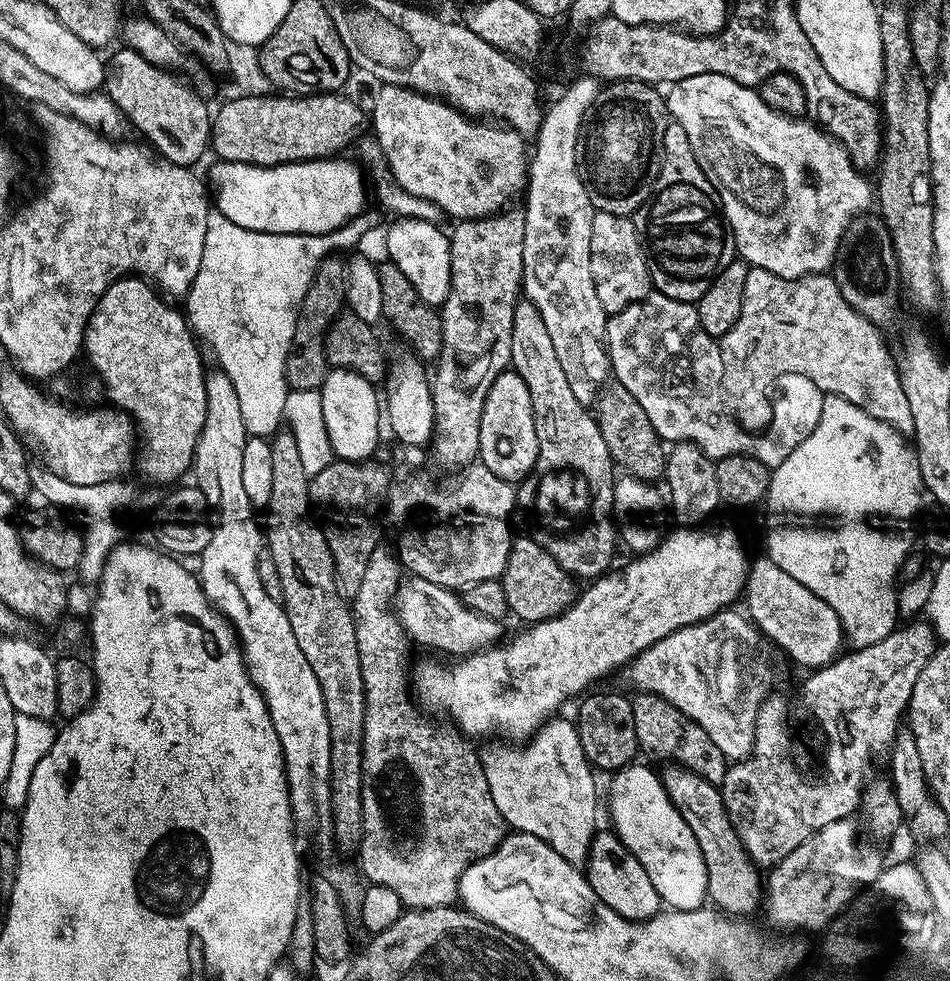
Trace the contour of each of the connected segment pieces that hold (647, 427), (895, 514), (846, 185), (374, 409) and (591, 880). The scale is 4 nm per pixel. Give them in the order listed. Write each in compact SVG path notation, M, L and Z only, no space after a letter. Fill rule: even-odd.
M617 382L603 389L596 402L596 421L613 461L629 475L648 483L661 481L665 472L667 453L663 441L654 430L648 415L630 391Z
M825 395L822 402L822 416L818 421L818 426L812 434L804 442L795 448L795 450L786 457L781 464L775 465L775 468L771 471L770 479L768 481L768 494L766 497L766 504L769 504L772 508L777 508L777 513L790 514L794 510L799 512L832 512L840 520L838 530L829 530L826 534L813 534L812 532L792 532L790 533L790 544L786 546L778 546L777 548L766 548L767 555L772 561L777 564L786 574L790 574L790 578L794 578L813 594L819 597L828 605L829 608L835 613L837 619L841 623L843 635L848 635L848 640L852 643L853 649L860 649L862 647L868 647L872 643L877 643L880 639L886 638L894 629L894 623L892 618L897 617L896 610L896 595L894 593L894 584L892 588L892 579L896 576L896 571L900 568L900 563L903 560L908 560L910 553L904 549L904 544L907 542L906 538L902 538L895 530L888 530L883 532L880 528L875 528L872 524L867 524L866 512L868 510L868 504L872 504L873 512L878 516L889 516L892 522L899 522L904 516L917 515L918 510L916 507L920 504L920 496L922 497L920 483L920 467L916 461L915 451L910 447L903 435L897 432L886 422L882 422L878 418L874 418L870 414L866 414L866 410L862 410L858 406L854 406L846 398L841 396L829 396ZM872 572L876 572L876 580L864 580L864 576L872 576Z
M694 74L694 78L680 80L671 85L666 92L666 103L668 105L669 117L675 123L686 130L690 138L690 147L694 149L694 158L698 158L698 166L702 166L702 174L710 182L710 186L716 192L720 200L720 207L723 211L725 221L730 229L730 235L736 240L736 251L751 267L761 268L770 274L778 274L787 280L799 280L801 276L815 276L829 271L828 267L836 260L836 251L840 248L840 239L844 232L849 231L850 225L857 219L859 212L868 208L868 203L873 203L874 188L867 180L861 169L854 167L848 153L835 143L831 136L822 131L815 123L804 118L788 119L779 116L774 110L770 110L760 97L756 88L748 88L744 84L734 82L722 74Z
M348 366L325 371L324 382L318 391L322 400L322 418L329 434L333 453L341 460L364 462L372 456L380 440L382 404L376 401L373 381Z
M597 831L588 845L586 859L586 875L588 885L601 903L604 903L629 920L650 920L661 911L662 901L658 890L654 890L654 882L646 874L642 862L620 841L615 831Z

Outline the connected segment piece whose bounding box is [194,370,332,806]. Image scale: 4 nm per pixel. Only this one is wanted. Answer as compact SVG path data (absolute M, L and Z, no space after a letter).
M215 370L203 377L204 405L208 413L204 419L204 429L200 435L200 441L196 443L194 457L195 483L201 492L222 492L218 496L220 506L220 526L212 528L212 537L206 546L206 550L200 553L198 563L200 572L198 579L206 598L228 620L236 630L237 637L242 645L242 651L246 657L248 671L251 672L256 688L264 695L264 701L268 707L270 718L274 722L274 730L280 739L280 749L284 755L284 773L289 779L300 780L305 790L316 798L317 805L324 806L330 800L330 785L332 783L332 767L330 766L330 722L326 718L326 702L322 694L322 686L318 680L318 674L306 660L306 654L302 652L302 646L298 644L298 638L294 636L294 630L290 626L290 618L284 611L281 601L268 593L264 580L260 577L260 568L256 565L256 555L262 552L266 544L266 536L256 525L252 517L254 507L247 496L245 487L242 486L242 458L243 448L249 440L246 427L242 424L241 407L238 394L234 394L234 382L223 370Z

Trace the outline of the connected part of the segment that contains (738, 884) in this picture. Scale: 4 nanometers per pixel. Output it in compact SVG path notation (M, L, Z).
M668 766L665 772L659 773L659 778L666 794L672 799L672 804L682 814L686 824L690 826L702 850L702 862L706 862L706 878L708 879L707 899L717 909L728 914L752 912L759 904L761 906L761 869L748 856L747 850L739 840L726 806L723 804L719 787L711 784L706 778L693 772L683 771L676 766Z

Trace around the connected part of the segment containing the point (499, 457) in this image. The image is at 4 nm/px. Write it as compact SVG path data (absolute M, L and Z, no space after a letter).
M514 370L498 375L486 398L486 405L477 424L479 430L479 463L486 466L495 477L518 484L537 467L537 430L534 426L533 408L526 382Z

